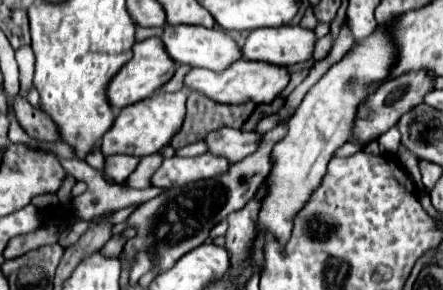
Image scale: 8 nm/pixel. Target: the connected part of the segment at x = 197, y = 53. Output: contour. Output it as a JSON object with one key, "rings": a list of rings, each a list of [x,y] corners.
{"rings":[[[178,24],[178,26],[164,26],[162,42],[166,52],[172,56],[176,64],[188,64],[188,66],[200,66],[208,70],[224,70],[228,64],[238,60],[240,48],[236,42],[224,32],[224,30],[214,30],[214,28],[204,28],[204,26],[188,26],[188,24]]]}

